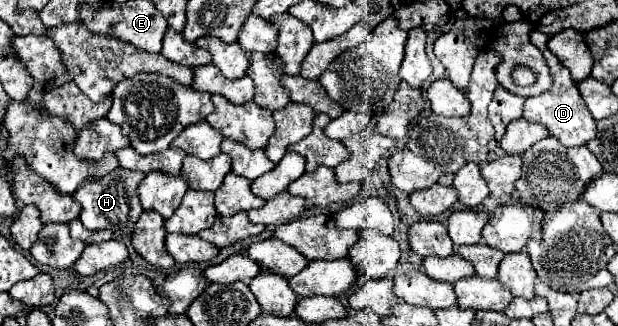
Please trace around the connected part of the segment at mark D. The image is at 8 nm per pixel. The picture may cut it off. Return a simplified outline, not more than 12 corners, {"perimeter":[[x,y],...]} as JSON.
{"perimeter":[[530,34],[544,54],[554,86],[526,98],[524,118],[540,122],[562,144],[584,146],[596,122],[570,72]]}

